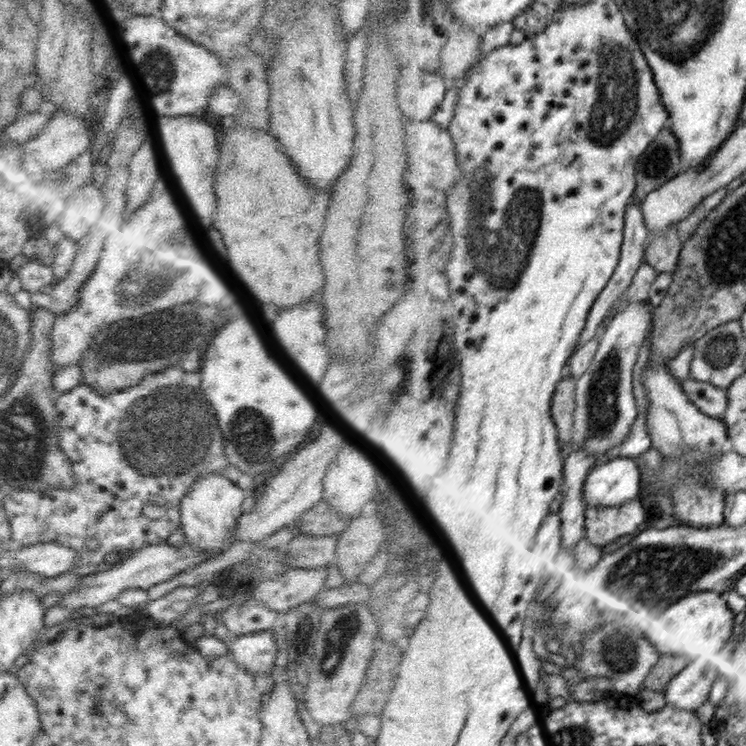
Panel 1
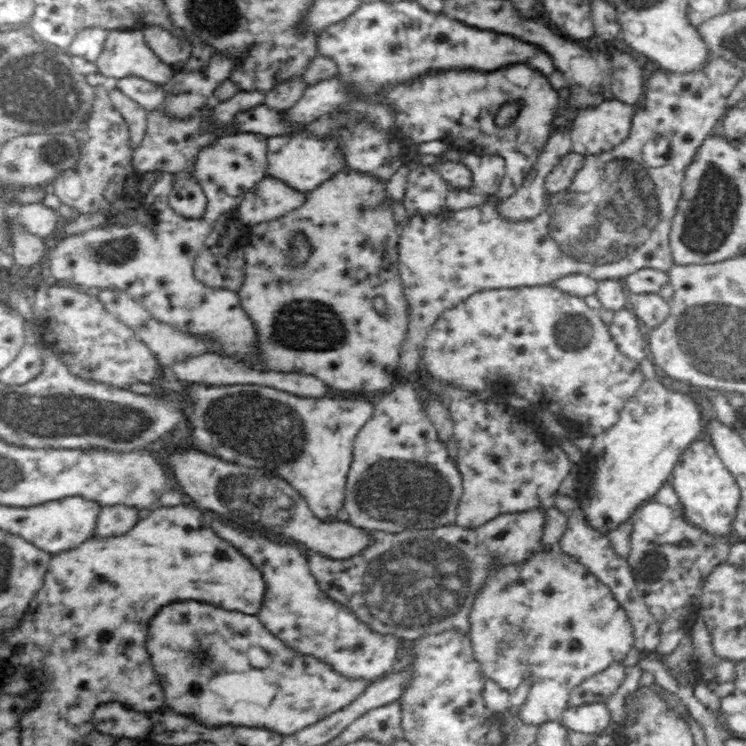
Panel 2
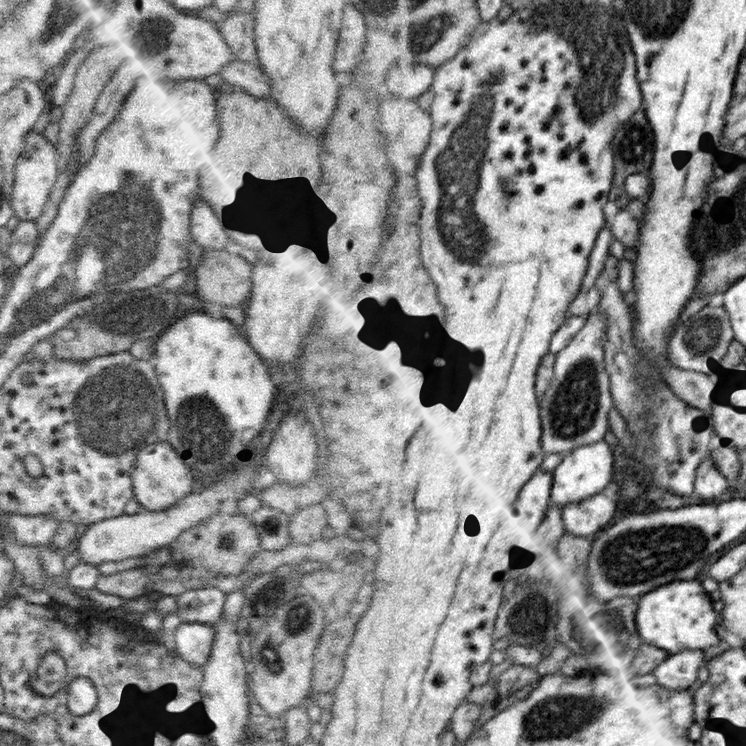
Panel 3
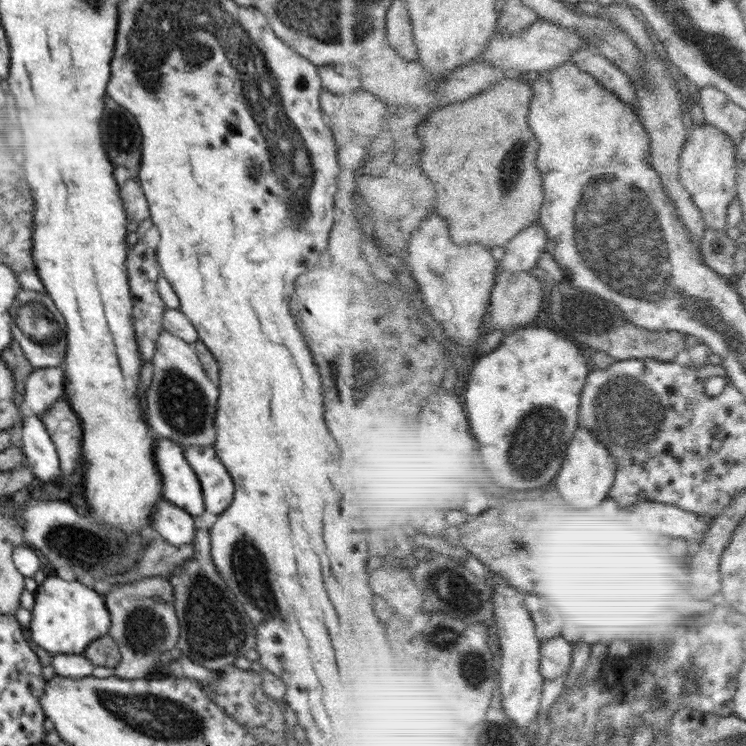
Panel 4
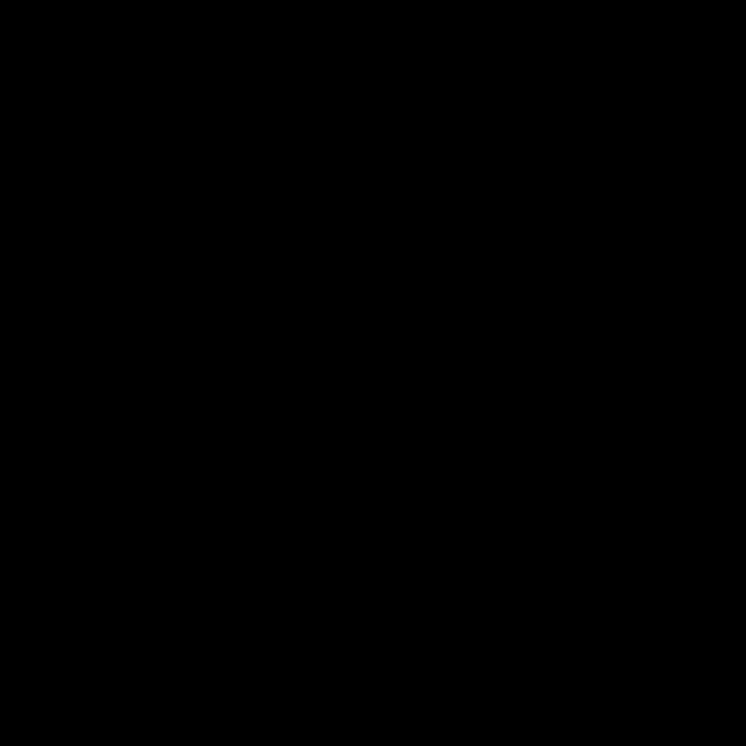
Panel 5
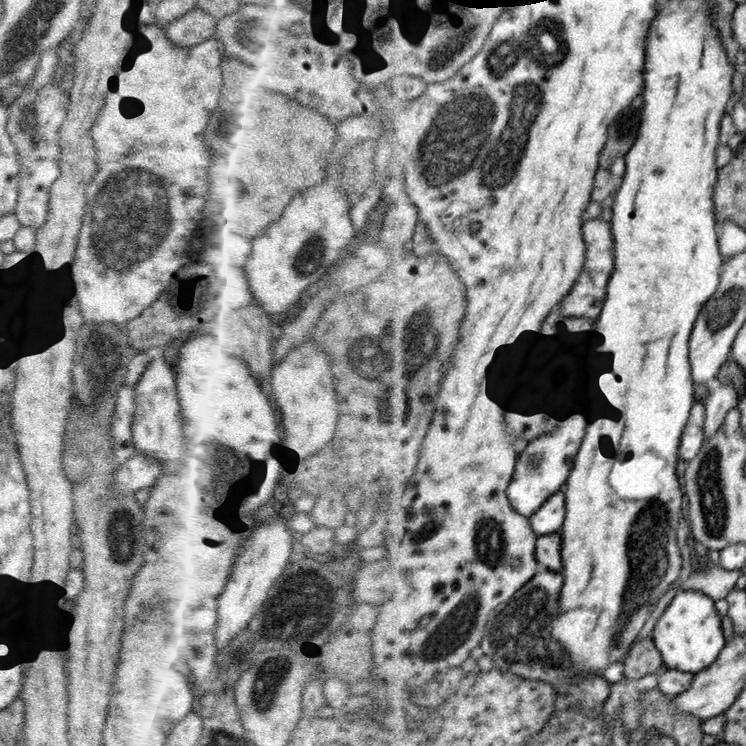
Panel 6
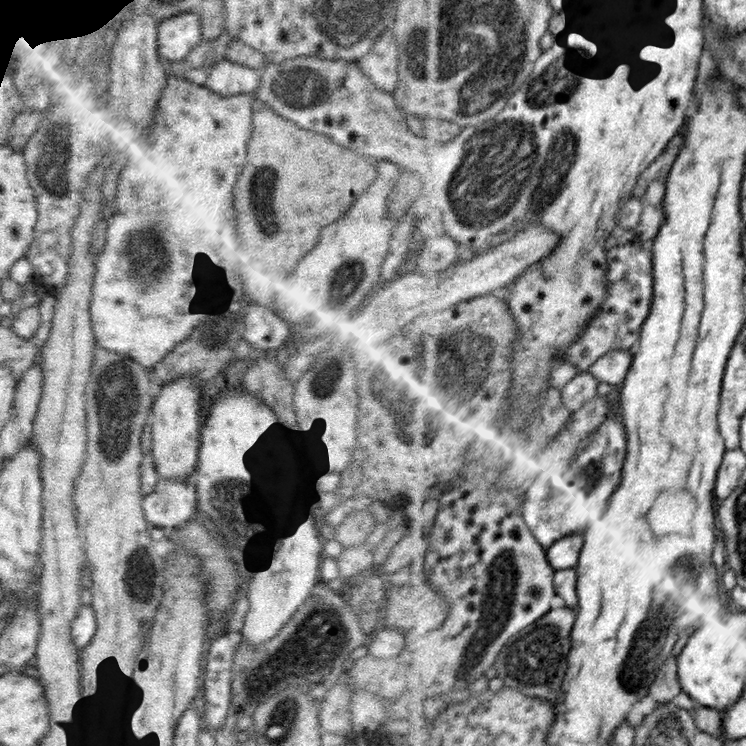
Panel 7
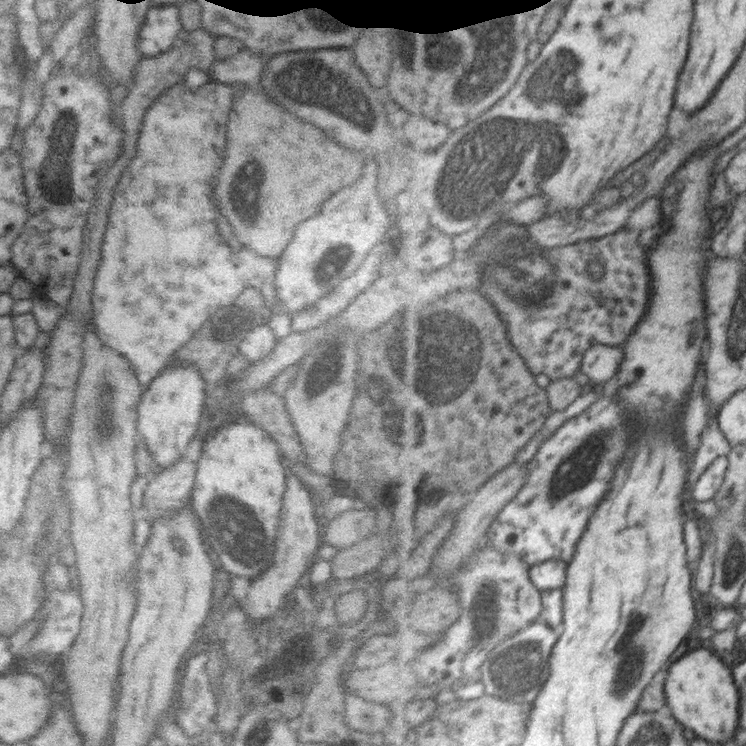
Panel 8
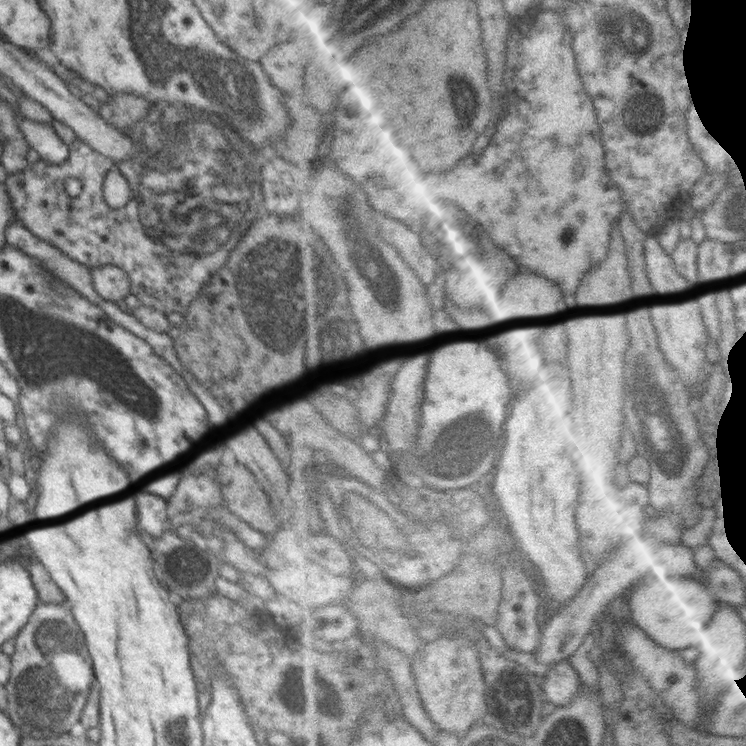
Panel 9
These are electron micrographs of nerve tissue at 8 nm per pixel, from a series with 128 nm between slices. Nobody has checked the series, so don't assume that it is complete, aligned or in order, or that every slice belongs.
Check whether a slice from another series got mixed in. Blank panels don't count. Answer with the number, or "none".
2

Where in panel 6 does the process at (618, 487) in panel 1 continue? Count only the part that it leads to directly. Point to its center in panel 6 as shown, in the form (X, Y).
(547, 519)

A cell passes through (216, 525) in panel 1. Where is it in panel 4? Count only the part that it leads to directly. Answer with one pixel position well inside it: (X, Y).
(590, 473)

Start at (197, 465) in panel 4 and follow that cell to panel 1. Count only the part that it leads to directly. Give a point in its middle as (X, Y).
(546, 543)

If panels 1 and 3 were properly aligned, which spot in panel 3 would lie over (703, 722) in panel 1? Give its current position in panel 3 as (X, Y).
(684, 713)

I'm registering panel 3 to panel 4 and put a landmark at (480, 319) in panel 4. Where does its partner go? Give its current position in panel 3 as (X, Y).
(261, 313)

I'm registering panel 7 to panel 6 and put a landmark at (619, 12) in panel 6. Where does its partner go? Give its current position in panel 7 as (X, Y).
(654, 53)

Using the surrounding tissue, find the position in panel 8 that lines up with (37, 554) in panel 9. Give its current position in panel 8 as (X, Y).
(668, 652)

